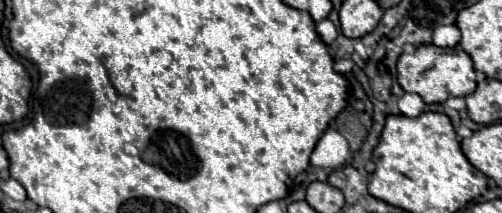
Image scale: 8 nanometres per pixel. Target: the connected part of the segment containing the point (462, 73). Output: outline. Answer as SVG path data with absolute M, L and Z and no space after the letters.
M417 45L413 53L403 53L397 61L397 81L407 93L421 95L425 103L443 103L449 97L465 97L477 89L473 61L459 45L453 49Z

